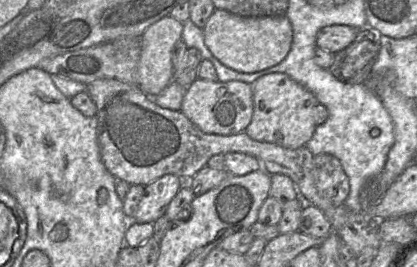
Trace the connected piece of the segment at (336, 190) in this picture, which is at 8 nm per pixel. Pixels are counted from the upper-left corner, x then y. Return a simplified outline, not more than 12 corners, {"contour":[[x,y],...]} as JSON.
{"contour":[[330,154],[313,158],[318,193],[333,205],[344,204],[349,179]]}

